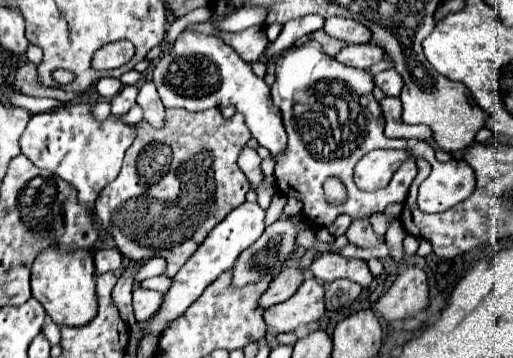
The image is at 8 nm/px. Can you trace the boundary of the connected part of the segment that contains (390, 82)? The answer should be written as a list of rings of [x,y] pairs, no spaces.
[[[387,69],[387,71],[381,71],[377,77],[375,77],[375,85],[387,95],[387,97],[399,97],[401,93],[401,87],[403,87],[403,81],[401,81],[401,75],[393,69]]]

